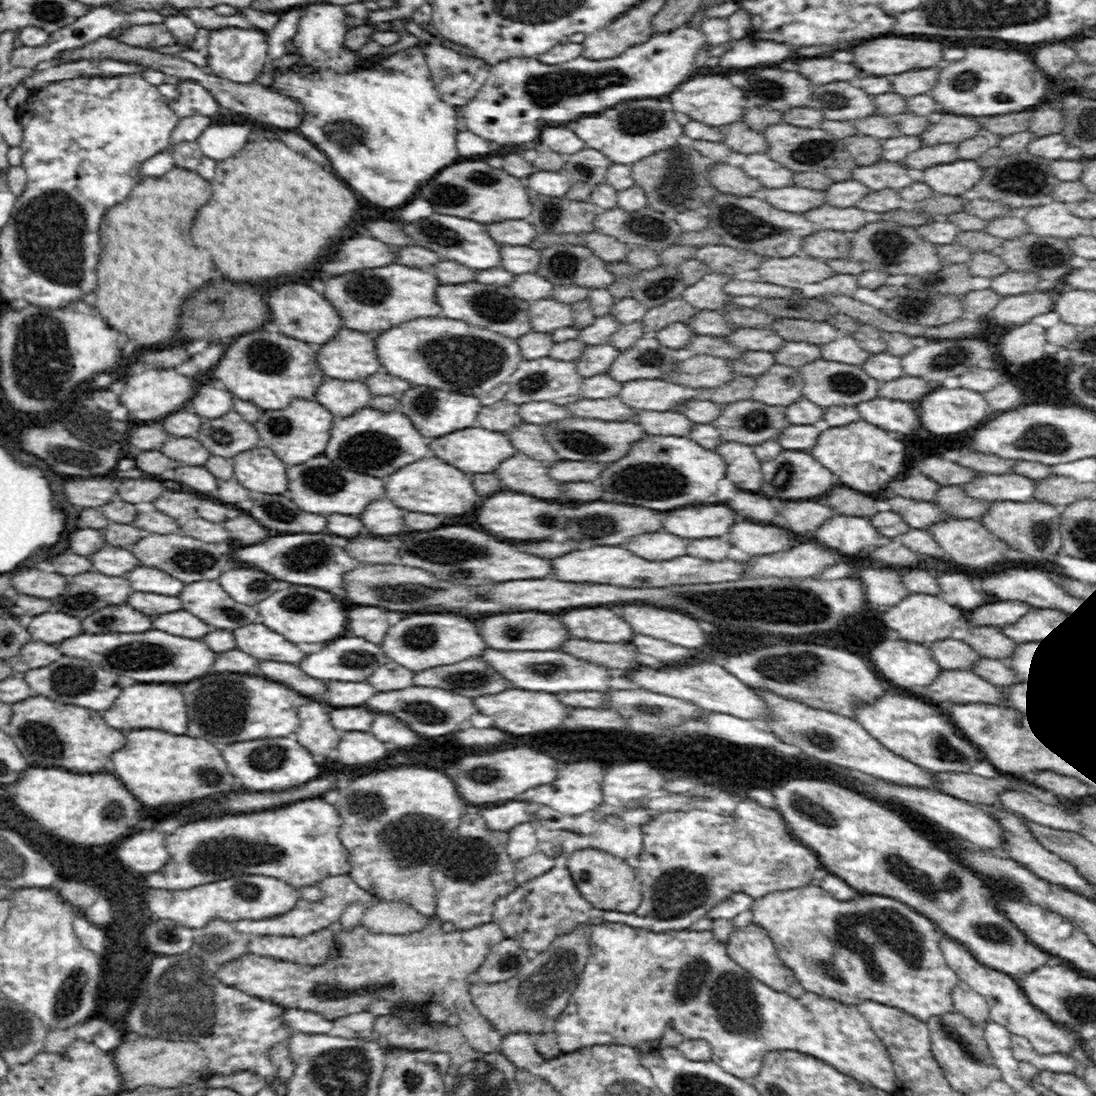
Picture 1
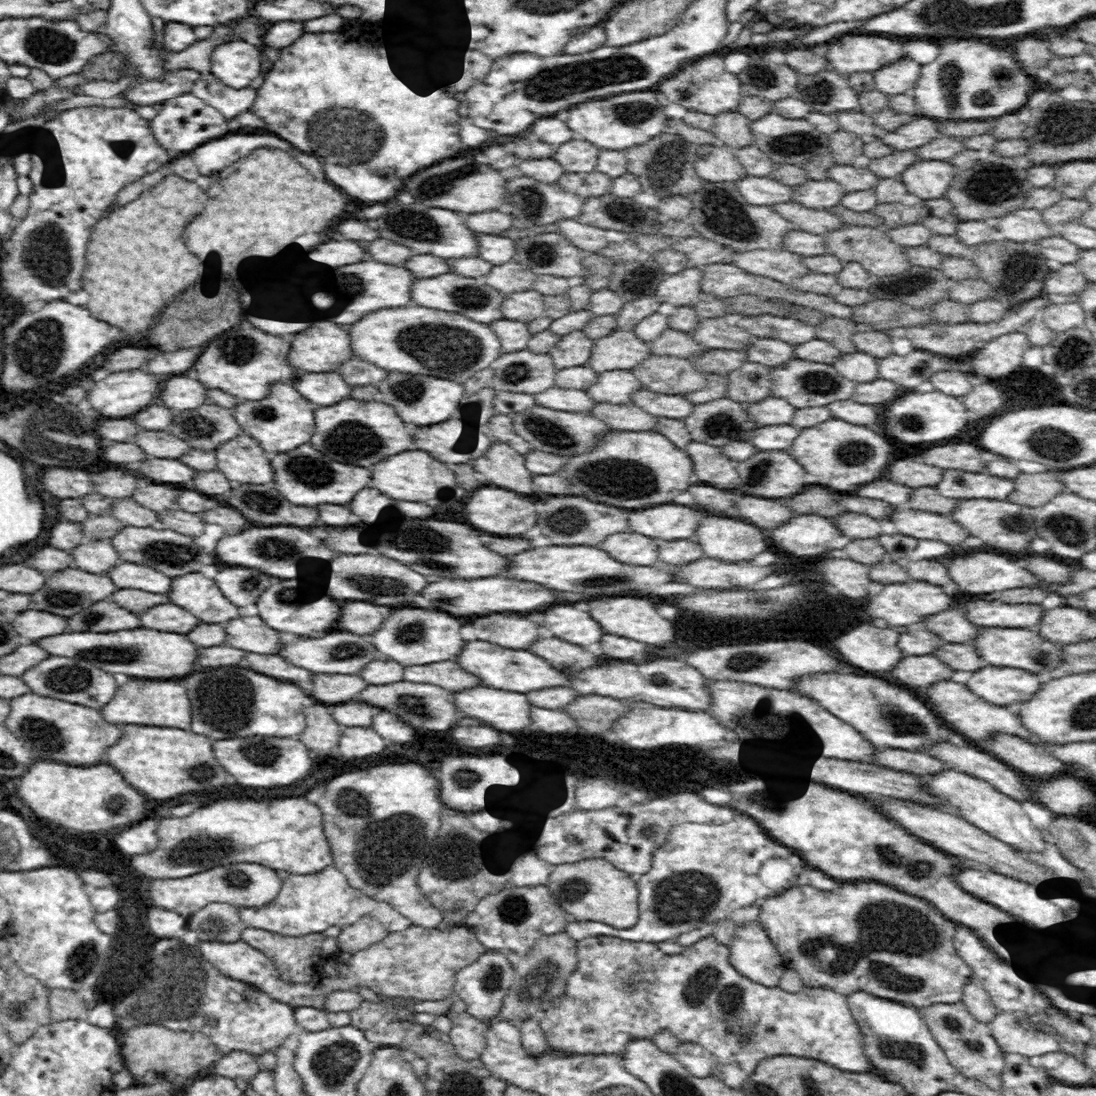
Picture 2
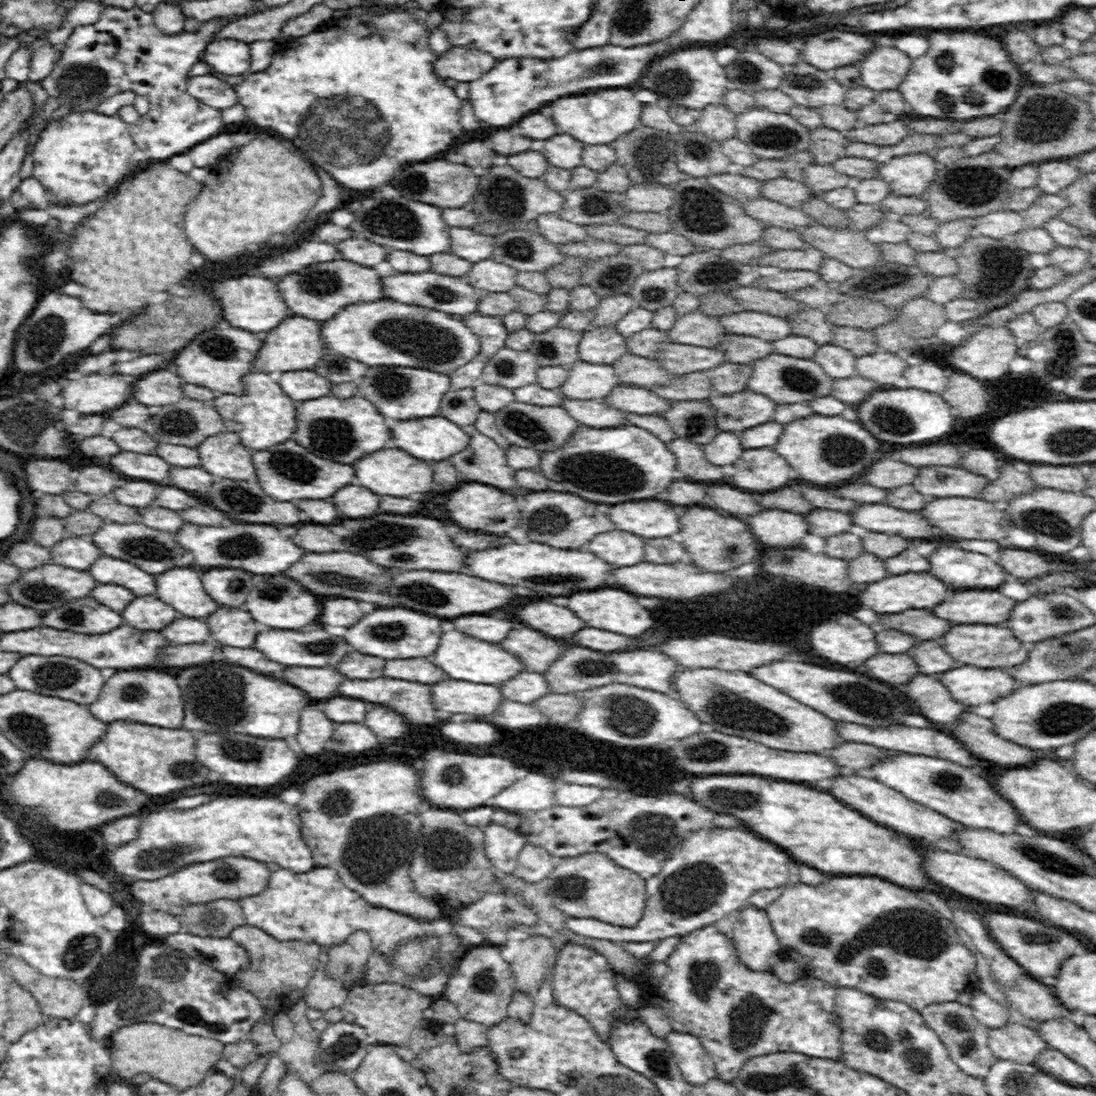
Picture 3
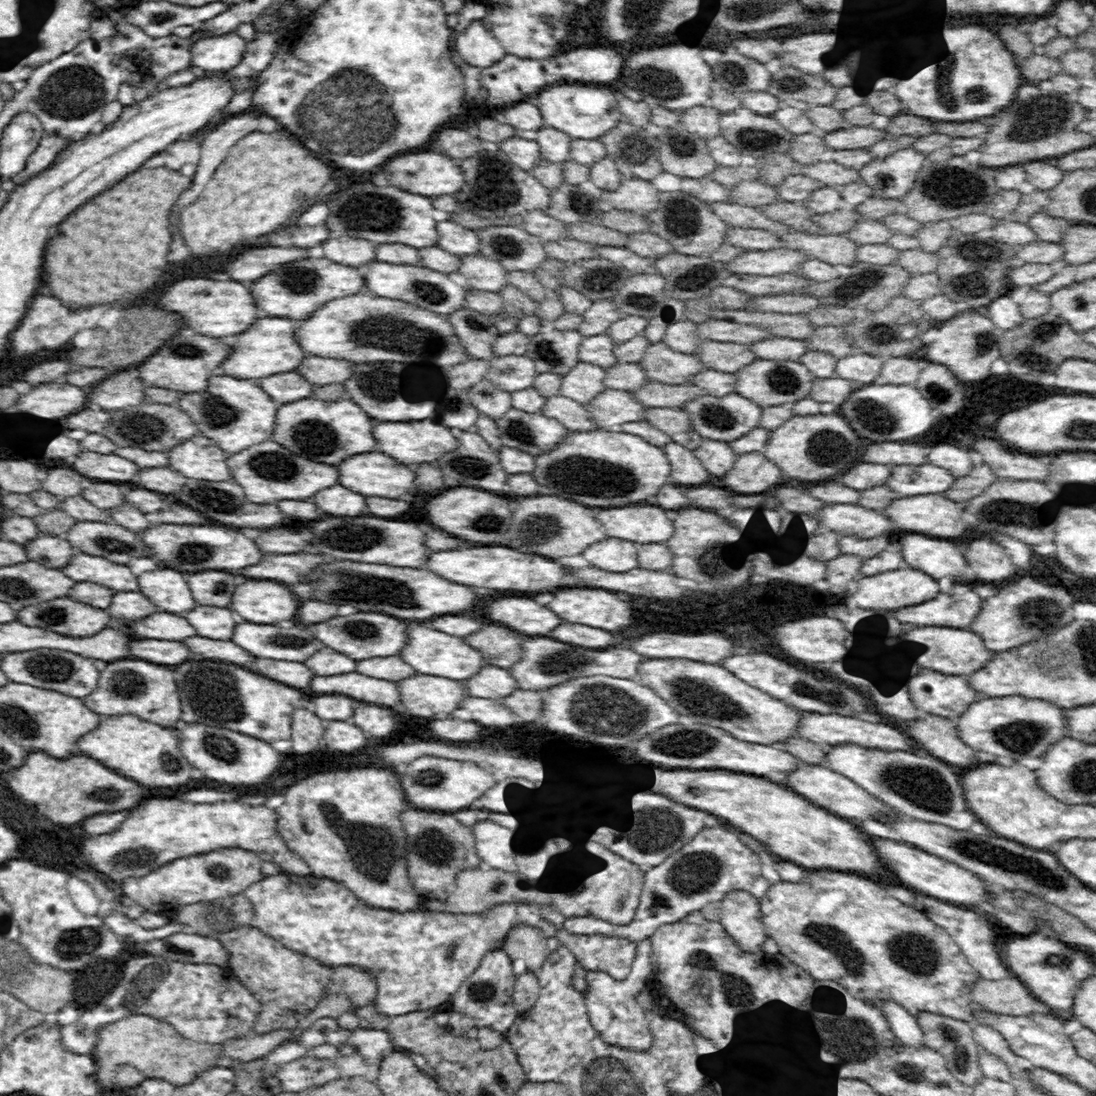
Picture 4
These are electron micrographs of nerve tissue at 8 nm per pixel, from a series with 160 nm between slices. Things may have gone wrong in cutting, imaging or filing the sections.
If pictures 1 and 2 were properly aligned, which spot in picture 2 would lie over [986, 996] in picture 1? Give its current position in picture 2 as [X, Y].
[983, 982]

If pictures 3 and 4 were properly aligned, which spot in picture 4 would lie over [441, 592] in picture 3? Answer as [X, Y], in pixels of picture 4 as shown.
[437, 596]

